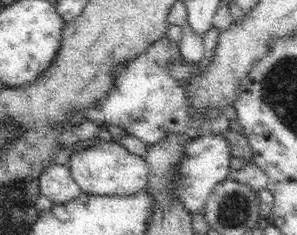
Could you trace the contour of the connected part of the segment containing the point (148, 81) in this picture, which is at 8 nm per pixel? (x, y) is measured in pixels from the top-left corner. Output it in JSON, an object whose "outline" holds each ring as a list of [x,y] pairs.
{"outline":[[[161,38],[157,42],[153,42],[143,54],[139,54],[137,58],[133,58],[131,62],[127,62],[125,66],[121,66],[119,72],[115,74],[115,86],[113,86],[114,89],[111,90],[111,93],[105,99],[102,99],[102,102],[96,105],[95,109],[87,113],[80,113],[77,117],[74,117],[72,124],[74,126],[81,124],[81,122],[97,122],[99,124],[105,122],[109,125],[114,124],[120,127],[124,134],[135,136],[143,140],[148,146],[155,144],[161,138],[167,138],[167,134],[171,134],[171,132],[185,134],[190,138],[190,141],[194,138],[199,138],[199,136],[225,132],[228,129],[229,122],[221,111],[212,111],[210,113],[212,116],[206,118],[205,121],[193,121],[193,118],[189,117],[189,107],[187,107],[187,99],[185,99],[185,94],[187,94],[186,82],[189,78],[185,81],[175,81],[165,72],[165,63],[167,60],[171,60],[171,58],[183,59],[179,54],[178,44],[179,42],[173,43],[172,41]]]}

